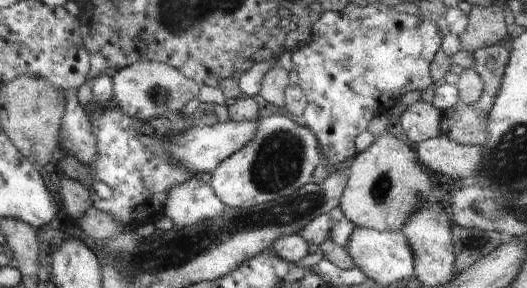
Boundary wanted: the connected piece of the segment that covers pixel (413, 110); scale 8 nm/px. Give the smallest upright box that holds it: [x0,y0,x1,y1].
[394,100,442,144]

